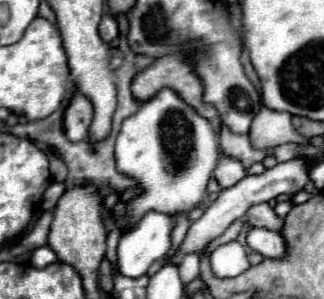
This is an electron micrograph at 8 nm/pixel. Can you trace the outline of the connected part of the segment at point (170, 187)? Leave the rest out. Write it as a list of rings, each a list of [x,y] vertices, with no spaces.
[[[162,89],[154,101],[140,105],[138,113],[122,123],[116,137],[116,169],[136,181],[140,193],[126,201],[126,215],[114,217],[114,211],[106,211],[106,217],[114,219],[116,227],[126,233],[138,225],[148,211],[164,215],[178,215],[192,211],[206,195],[208,181],[218,165],[220,147],[218,135],[212,125],[194,113],[190,105],[178,101],[170,89]]]

